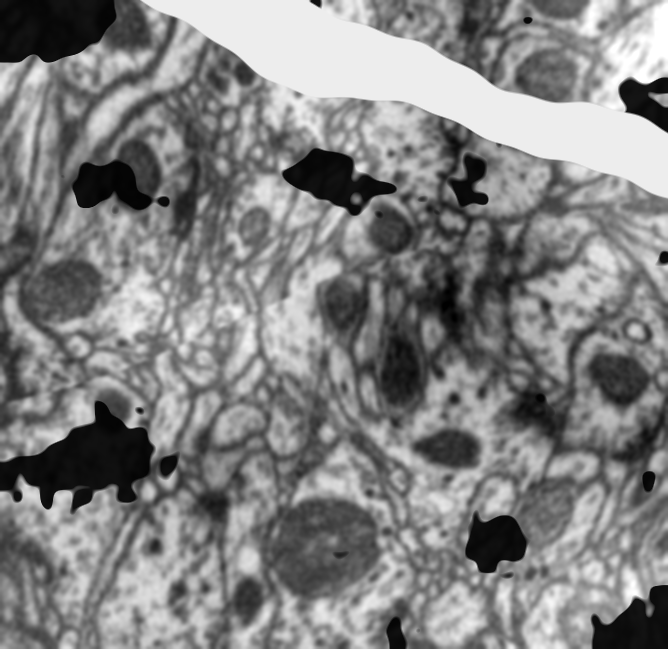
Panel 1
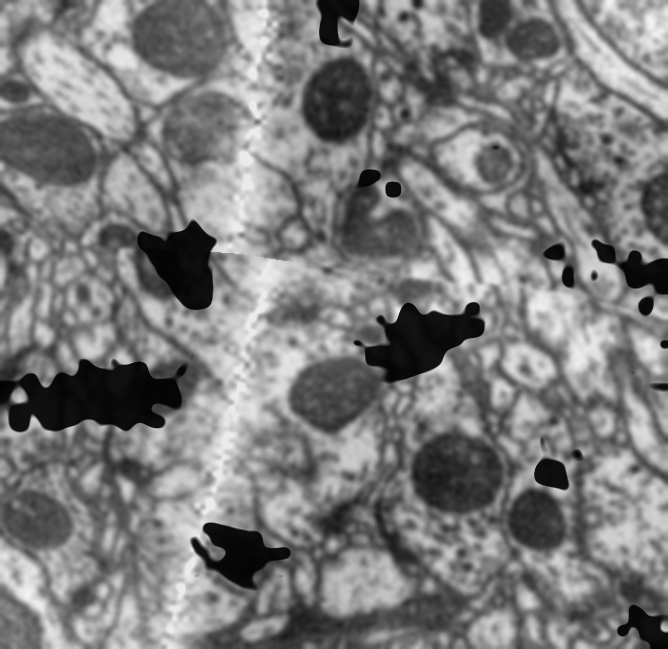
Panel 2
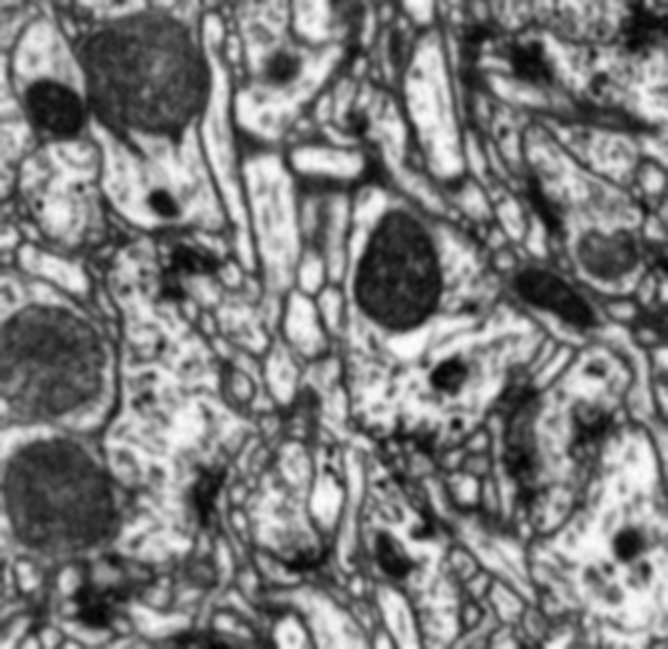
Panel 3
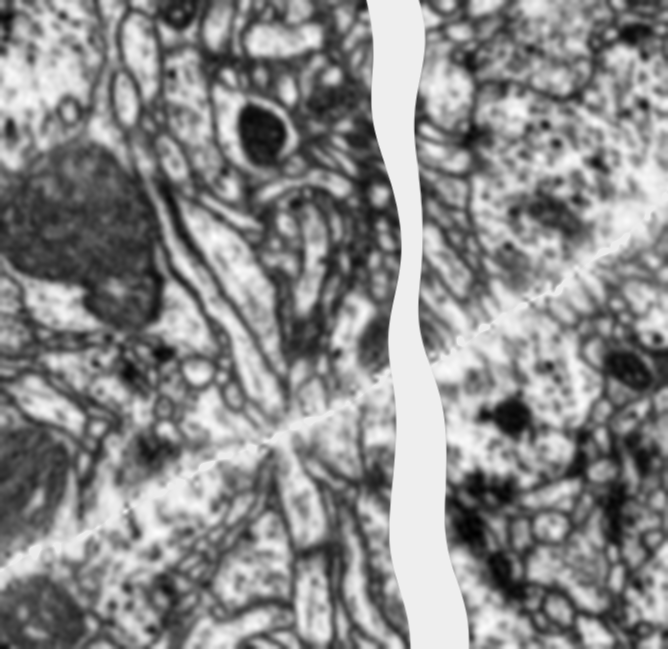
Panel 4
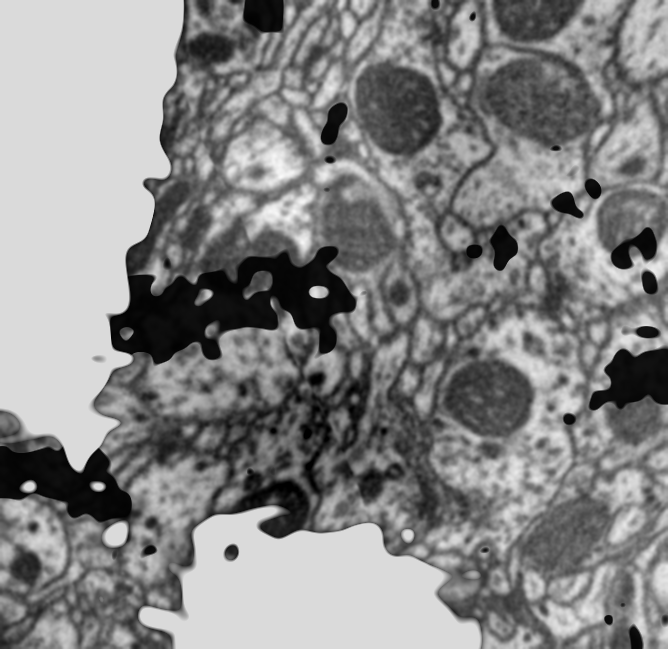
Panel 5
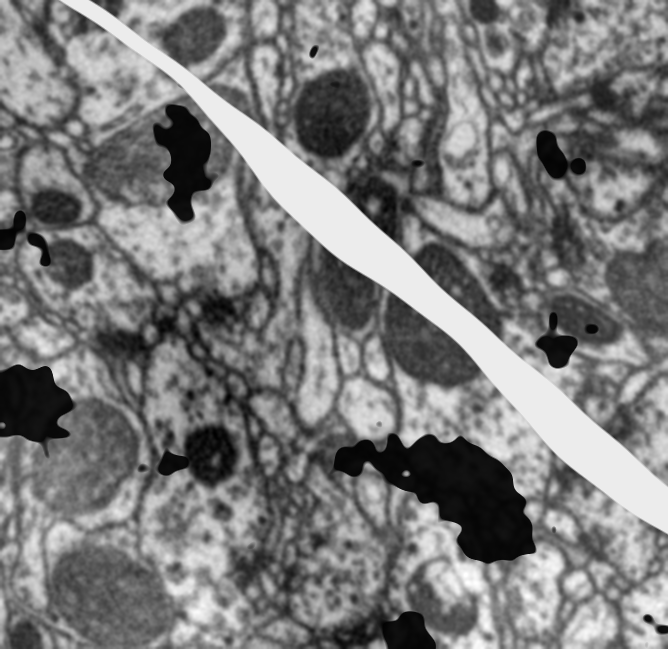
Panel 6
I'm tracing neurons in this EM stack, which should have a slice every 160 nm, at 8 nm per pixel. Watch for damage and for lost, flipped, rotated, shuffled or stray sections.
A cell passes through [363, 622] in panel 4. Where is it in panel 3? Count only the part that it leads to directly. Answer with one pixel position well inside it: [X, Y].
[397, 616]

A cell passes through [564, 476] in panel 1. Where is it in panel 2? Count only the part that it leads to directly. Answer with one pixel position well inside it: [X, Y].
[186, 480]

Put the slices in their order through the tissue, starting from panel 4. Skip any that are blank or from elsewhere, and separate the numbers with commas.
4, 3, 6, 5, 2, 1

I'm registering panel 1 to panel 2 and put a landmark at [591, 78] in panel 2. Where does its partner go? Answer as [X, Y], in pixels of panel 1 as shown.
[169, 104]

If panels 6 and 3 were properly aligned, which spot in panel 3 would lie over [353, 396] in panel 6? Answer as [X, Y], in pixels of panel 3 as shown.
[308, 329]

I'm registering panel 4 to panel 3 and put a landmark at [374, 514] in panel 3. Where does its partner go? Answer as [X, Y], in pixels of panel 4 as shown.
[367, 567]

